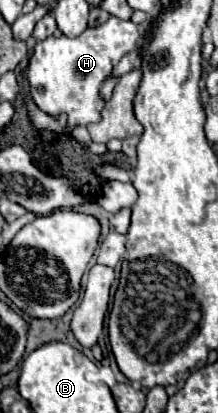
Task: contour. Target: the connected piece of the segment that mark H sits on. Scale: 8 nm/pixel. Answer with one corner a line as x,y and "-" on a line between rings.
111,16
105,24
87,28
77,38
51,36
37,42
27,66
27,80
35,104
49,116
59,116
65,112
71,126
87,126
91,122
99,122
99,110
105,106
99,96
99,88
113,70
113,66
119,62
119,58
135,48
137,38
137,24

